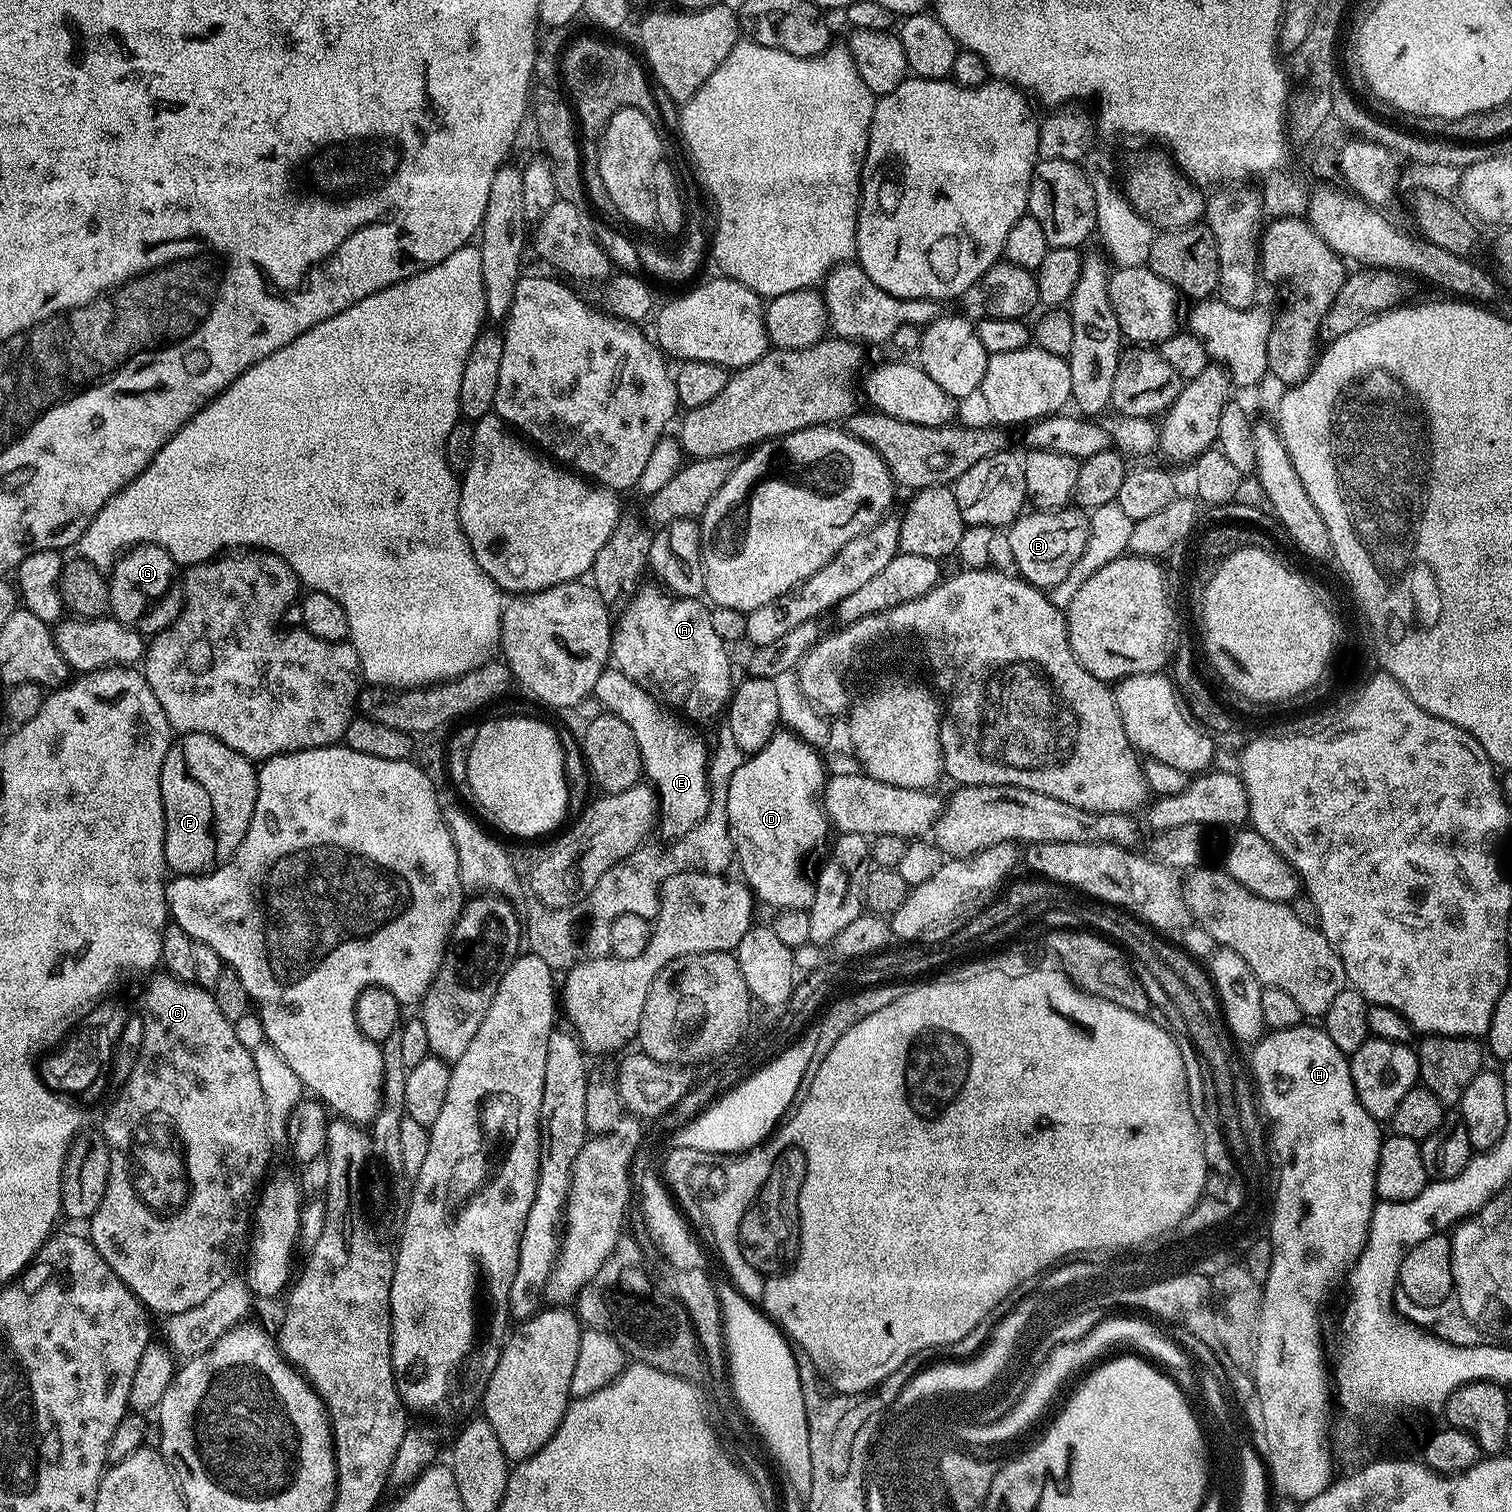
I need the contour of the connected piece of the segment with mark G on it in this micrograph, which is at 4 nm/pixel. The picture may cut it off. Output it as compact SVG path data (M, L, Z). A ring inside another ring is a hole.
M137 544L130 548L114 566L110 574L110 612L119 624L137 629L155 629L162 620L162 612L172 604L171 588L178 584L178 565L165 548L157 544Z

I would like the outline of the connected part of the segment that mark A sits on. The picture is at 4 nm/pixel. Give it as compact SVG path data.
M646 588L633 597L628 606L630 608L612 635L610 656L615 667L619 668L622 674L626 674L630 682L638 682L642 690L649 692L655 700L659 700L669 709L684 708L683 715L689 721L714 719L719 712L721 715L727 709L733 686L730 682L730 662L726 646L724 640L718 638L714 625L710 623L712 614L709 605L700 598L674 598L669 600L669 603L654 589Z

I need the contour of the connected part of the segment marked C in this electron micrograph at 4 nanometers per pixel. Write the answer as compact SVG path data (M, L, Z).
M167 974L159 975L153 975L146 984L148 993L144 996L144 1004L142 1003L144 1043L138 1049L140 1057L137 1058L136 1065L134 1060L127 1069L128 1081L125 1082L120 1097L113 1102L102 1125L103 1134L110 1146L110 1178L106 1194L90 1221L90 1239L98 1254L102 1254L102 1258L110 1266L110 1270L118 1274L120 1281L140 1299L149 1313L160 1312L161 1317L166 1317L182 1314L182 1310L200 1305L208 1295L218 1290L218 1286L222 1286L222 1282L233 1279L235 1272L232 1271L239 1260L241 1263L242 1253L250 1236L250 1209L265 1179L264 1171L267 1170L268 1159L272 1156L274 1137L268 1125L266 1098L262 1094L262 1085L258 1083L258 1070L254 1070L252 1053L238 1042L234 1024L222 1016L213 993L195 982L183 984Z

